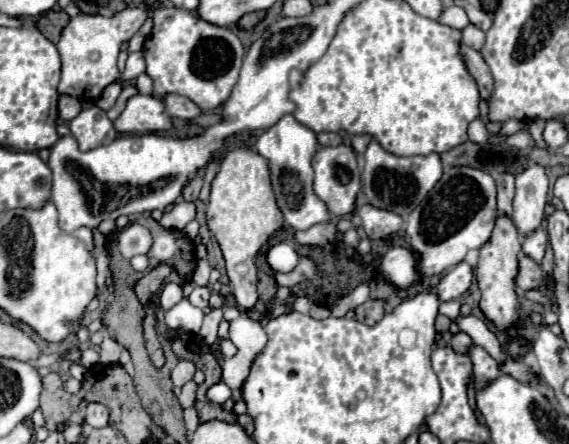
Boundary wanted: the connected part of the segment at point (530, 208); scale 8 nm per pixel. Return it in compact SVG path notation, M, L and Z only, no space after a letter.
M530 164L522 174L516 176L512 222L522 236L528 236L542 226L546 202L548 202L546 172L538 164Z

